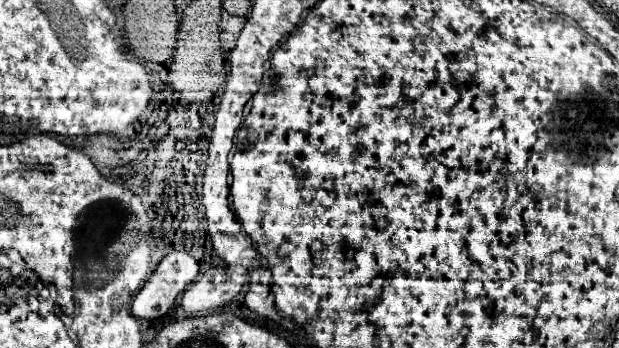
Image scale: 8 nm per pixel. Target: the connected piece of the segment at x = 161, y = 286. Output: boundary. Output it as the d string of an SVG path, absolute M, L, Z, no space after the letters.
M172 251L166 255L148 283L134 297L132 313L138 319L158 319L166 315L178 297L178 293L196 279L198 261L186 251Z

